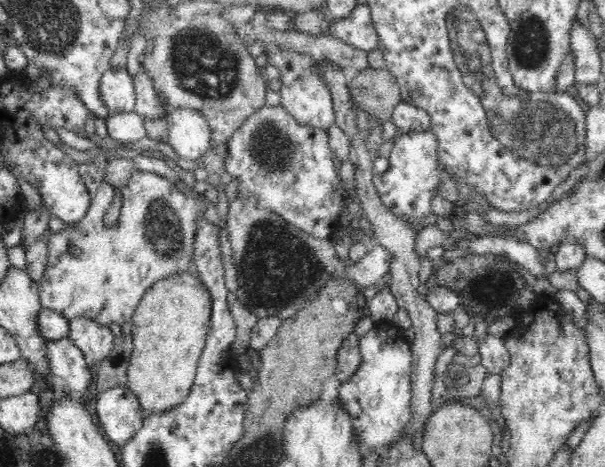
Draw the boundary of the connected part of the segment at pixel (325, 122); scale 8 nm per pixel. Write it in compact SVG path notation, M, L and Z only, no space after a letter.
M274 43L265 47L264 54L267 55L268 63L277 67L280 71L280 79L282 81L280 104L283 108L300 124L310 125L323 130L329 129L336 118L332 102L333 98L330 89L313 72L315 65L320 68L314 62L314 59L290 49L282 49L282 47Z

